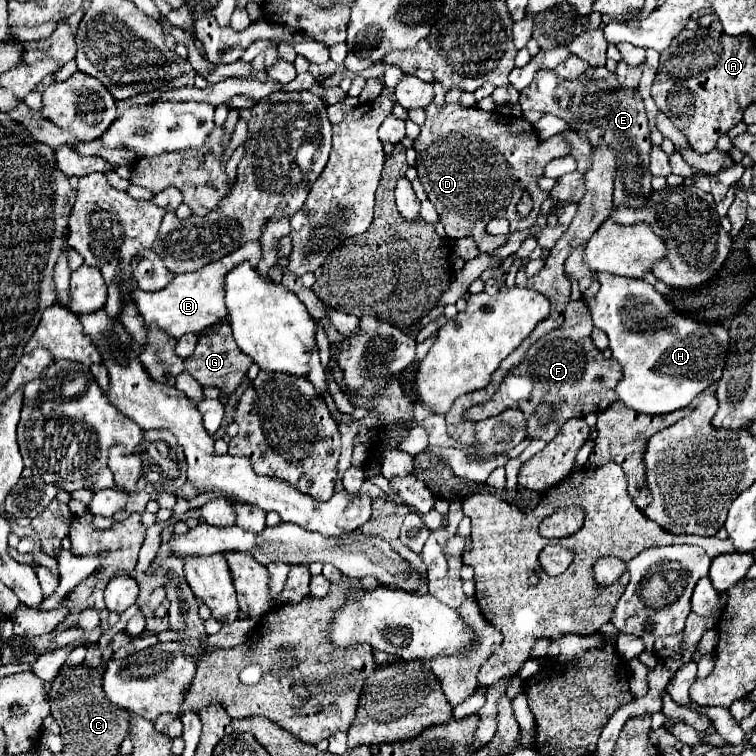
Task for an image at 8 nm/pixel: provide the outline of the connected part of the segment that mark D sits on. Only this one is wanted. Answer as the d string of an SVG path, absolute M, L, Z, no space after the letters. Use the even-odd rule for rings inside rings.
M459 102L455 104L443 104L435 106L429 104L425 108L427 120L421 126L421 134L415 140L417 150L417 172L419 180L425 186L427 198L433 202L435 210L439 212L439 220L445 226L445 232L449 238L473 238L477 242L479 252L493 252L497 246L503 246L507 236L491 236L487 234L485 226L493 218L507 218L511 224L509 232L527 230L535 224L539 208L543 200L549 196L549 192L543 192L535 178L543 176L543 168L547 162L567 156L569 144L563 140L561 134L551 136L549 140L539 140L535 134L533 124L529 124L525 118L515 118L511 114L499 114L497 110L485 112L481 108L465 108ZM529 192L533 200L533 210L529 216L521 216L517 212L517 204L521 202L521 194Z

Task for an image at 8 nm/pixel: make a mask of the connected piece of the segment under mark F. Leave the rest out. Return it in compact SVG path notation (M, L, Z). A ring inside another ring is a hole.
M571 300L565 308L565 322L561 328L547 332L541 336L525 354L525 360L521 360L515 370L507 372L503 378L503 384L495 392L487 404L477 404L475 408L467 410L467 420L487 420L495 414L501 414L509 408L521 410L527 416L527 438L539 438L545 442L551 442L557 434L557 422L563 424L569 418L583 418L589 412L601 412L611 402L617 400L615 396L615 384L621 378L621 366L617 360L605 360L601 350L591 340L593 320L589 314L589 308L583 300ZM541 402L551 402L555 408L555 422L553 424L539 424L537 418L533 418L535 408Z

